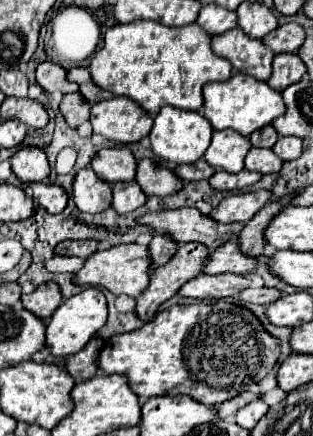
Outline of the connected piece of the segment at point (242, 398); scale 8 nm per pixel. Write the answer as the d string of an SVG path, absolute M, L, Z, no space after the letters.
M245 391L243 395L237 395L235 399L227 399L227 401L223 401L219 407L215 407L217 417L219 417L219 419L231 419L241 407L245 407L247 403L251 403L251 401L255 401L255 399L259 399L259 395L257 395L257 393L249 393L249 391Z

